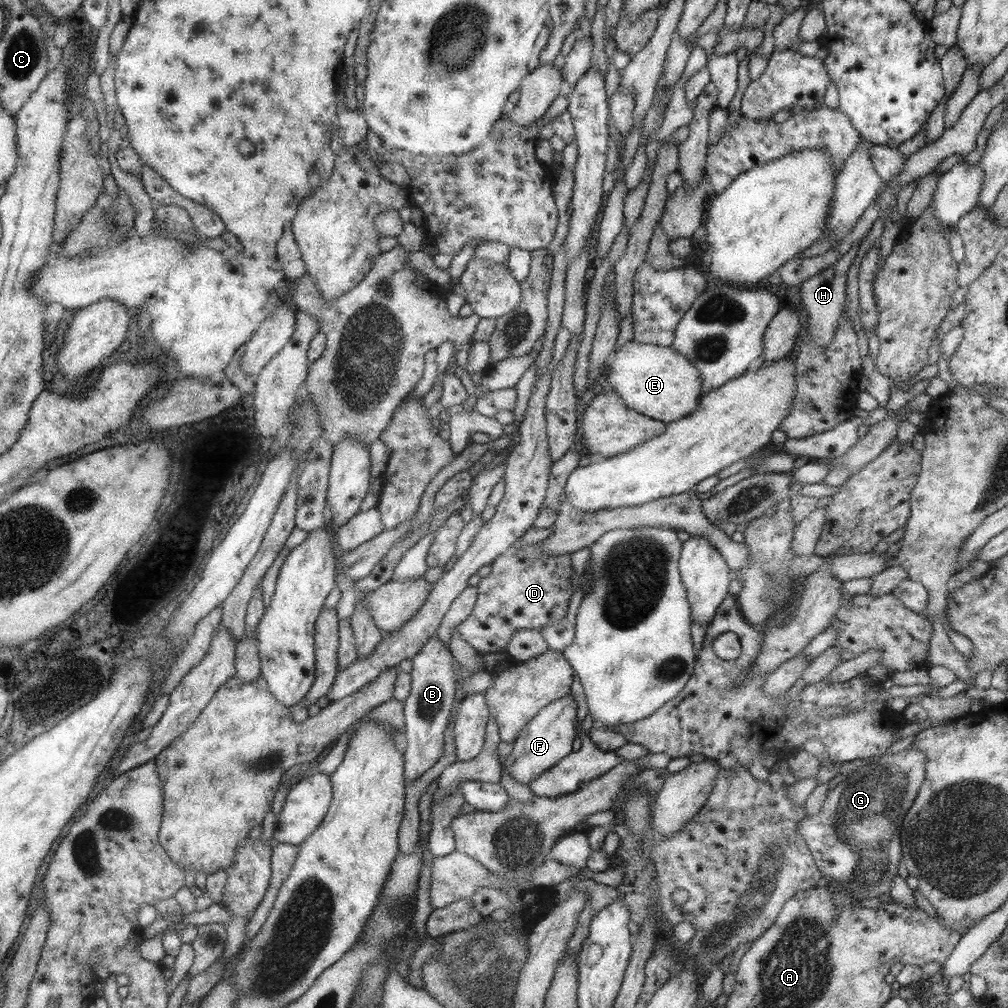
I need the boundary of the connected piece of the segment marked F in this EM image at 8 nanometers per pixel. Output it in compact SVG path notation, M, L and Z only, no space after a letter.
M571 694L559 700L547 703L537 714L519 731L512 743L510 754L501 758L502 768L507 769L517 782L526 784L535 778L541 771L545 772L563 757L572 751L572 742L575 740L577 703Z

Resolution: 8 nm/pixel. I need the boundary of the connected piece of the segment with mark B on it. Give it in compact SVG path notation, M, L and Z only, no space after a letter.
M436 635L429 638L410 660L411 690L402 702L407 743L403 753L405 784L421 776L442 755L443 731L448 723L449 710L453 706L455 682L458 677L452 665L452 654L446 645L438 641Z

